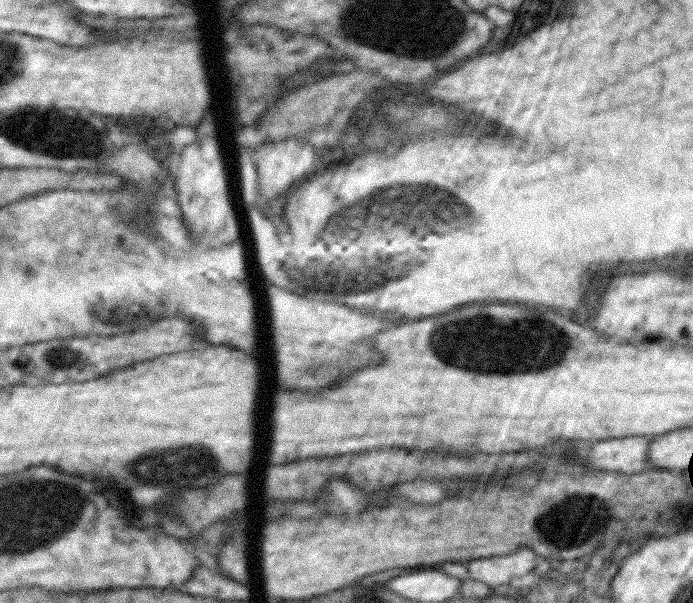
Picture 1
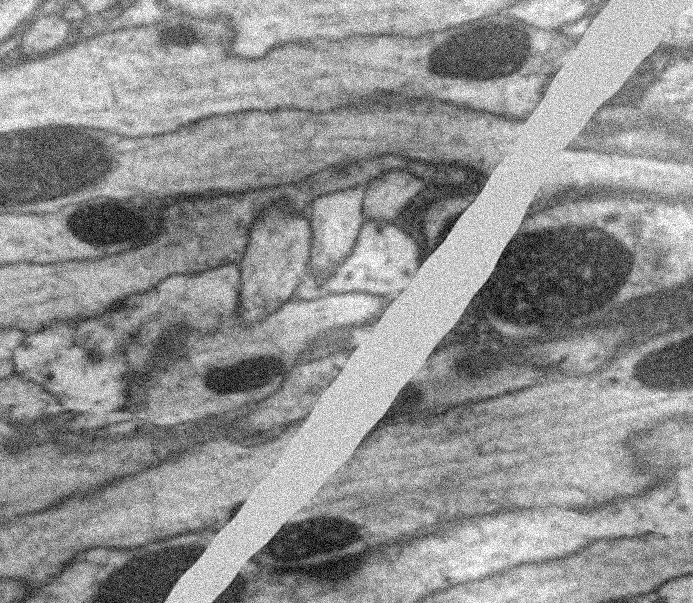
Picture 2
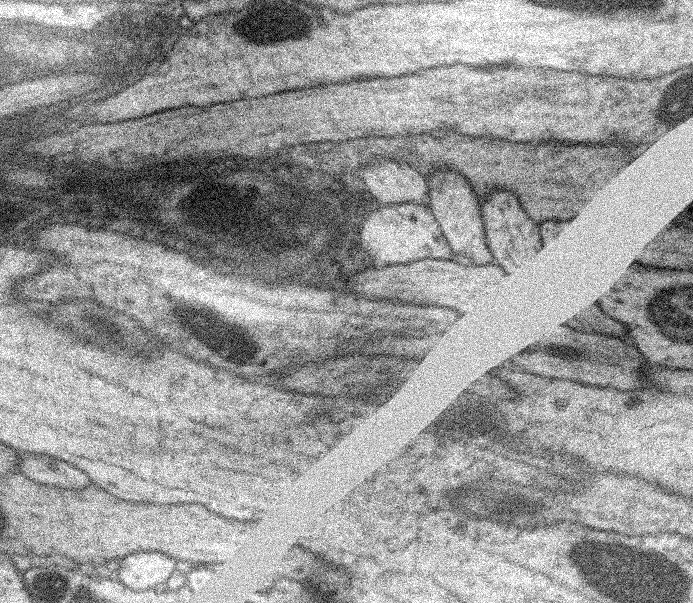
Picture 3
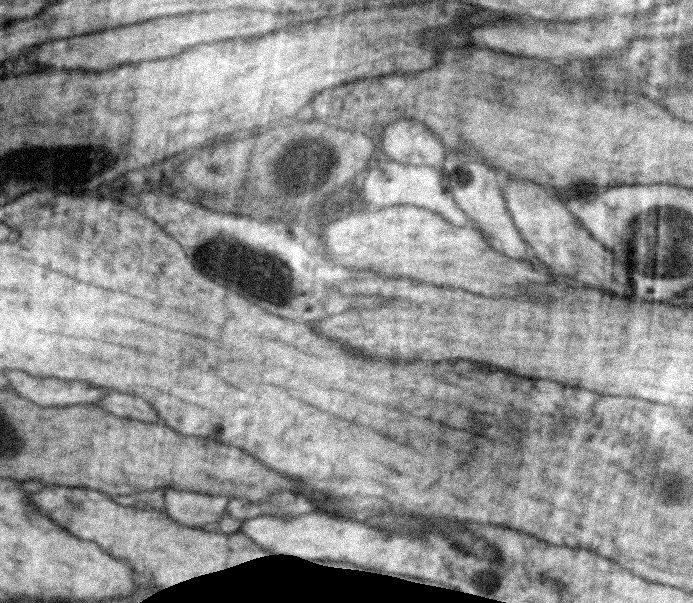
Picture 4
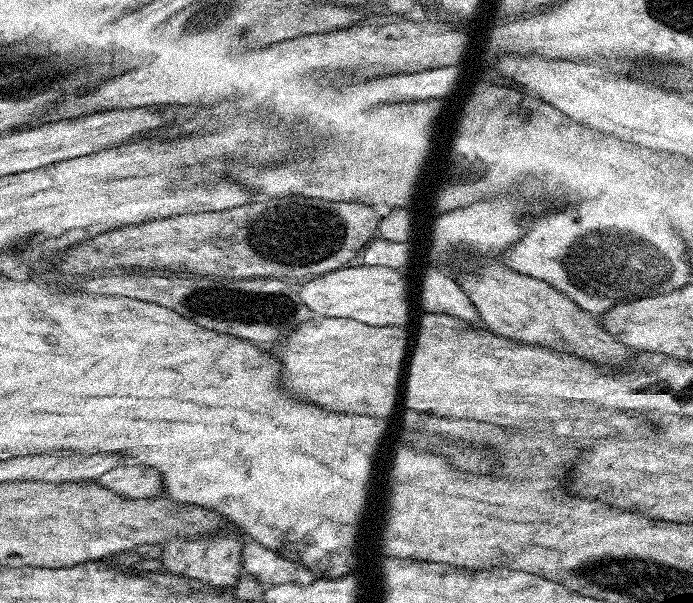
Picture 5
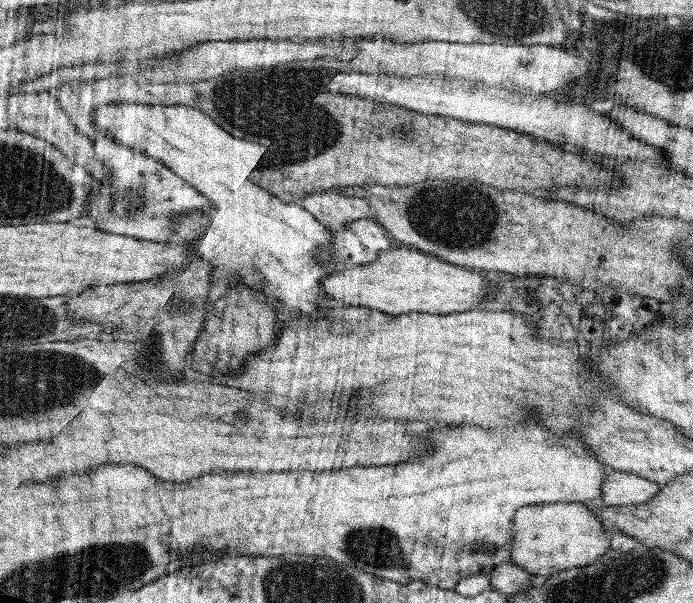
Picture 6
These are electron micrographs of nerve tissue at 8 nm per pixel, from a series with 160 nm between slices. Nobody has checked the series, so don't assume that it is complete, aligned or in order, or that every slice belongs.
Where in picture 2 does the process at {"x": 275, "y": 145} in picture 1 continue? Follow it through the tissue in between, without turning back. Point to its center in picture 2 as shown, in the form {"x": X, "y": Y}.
{"x": 386, "y": 197}

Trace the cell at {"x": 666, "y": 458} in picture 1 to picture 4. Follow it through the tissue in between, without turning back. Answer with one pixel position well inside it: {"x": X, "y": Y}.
{"x": 43, "y": 392}

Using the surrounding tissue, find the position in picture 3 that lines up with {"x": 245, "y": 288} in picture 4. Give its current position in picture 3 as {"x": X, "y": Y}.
{"x": 204, "y": 345}

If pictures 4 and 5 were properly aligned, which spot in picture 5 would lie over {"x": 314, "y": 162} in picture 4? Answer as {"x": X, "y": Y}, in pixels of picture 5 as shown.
{"x": 311, "y": 232}

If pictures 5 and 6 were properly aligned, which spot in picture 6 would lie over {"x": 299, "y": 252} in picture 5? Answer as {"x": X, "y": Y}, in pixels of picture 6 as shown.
{"x": 453, "y": 235}

